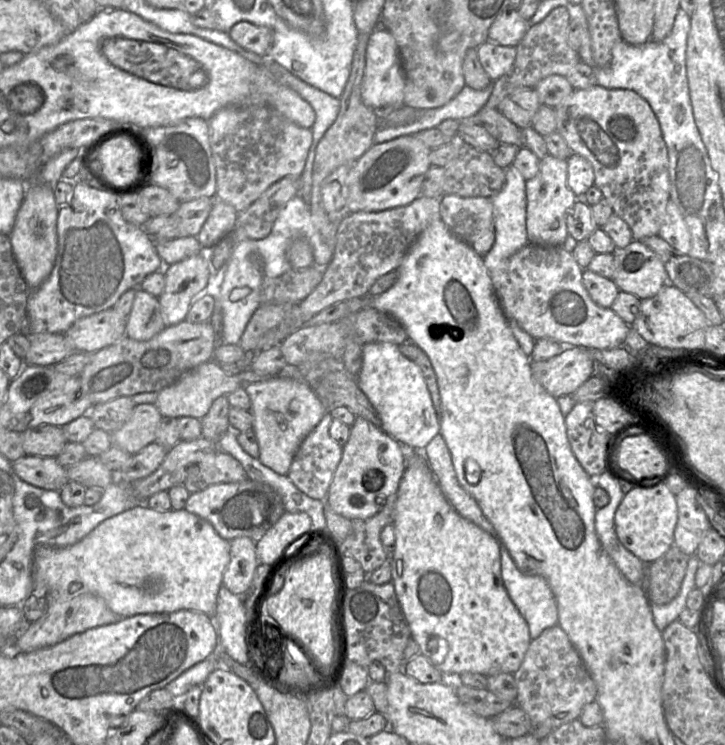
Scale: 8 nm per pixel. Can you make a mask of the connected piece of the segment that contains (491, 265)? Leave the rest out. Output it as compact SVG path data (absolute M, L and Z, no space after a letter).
M512 165L504 168L504 170L506 179L503 188L495 196L490 197L494 209L495 241L491 249L483 256L484 265L489 275L502 261L508 259L528 243L526 231L526 180Z

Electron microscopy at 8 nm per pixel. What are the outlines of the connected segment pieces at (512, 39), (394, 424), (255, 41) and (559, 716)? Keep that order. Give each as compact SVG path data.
M507 9L492 23L488 31L490 41L502 46L516 47L525 36L531 23L517 10Z
M389 342L366 343L362 347L362 364L356 381L378 413L380 428L400 444L423 450L440 434L439 418L418 365Z
M247 21L237 22L228 33L239 46L260 56L267 54L273 39L271 29Z
M559 625L545 629L540 636L531 640L521 666L513 675L518 691L516 704L528 714L533 724L543 724L556 729L578 719L583 707L596 701L597 686L578 651Z

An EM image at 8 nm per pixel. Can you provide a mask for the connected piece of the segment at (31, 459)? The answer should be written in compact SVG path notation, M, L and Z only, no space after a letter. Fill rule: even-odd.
M25 455L13 461L12 468L23 481L46 490L60 491L68 482L67 468L55 457Z

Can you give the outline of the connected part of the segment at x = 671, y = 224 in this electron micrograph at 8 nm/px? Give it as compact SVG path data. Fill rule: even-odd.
M671 201L667 203L666 219L658 235L682 254L691 249L691 235L678 206Z

